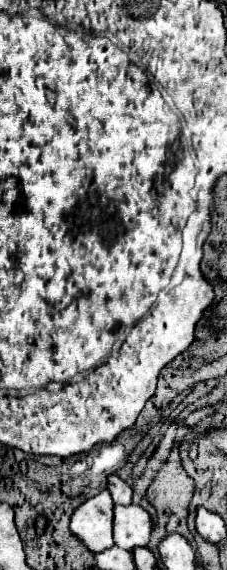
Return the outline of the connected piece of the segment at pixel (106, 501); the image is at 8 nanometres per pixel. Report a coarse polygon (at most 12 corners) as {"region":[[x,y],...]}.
{"region":[[104,489],[74,509],[70,533],[92,553],[114,545]]}

